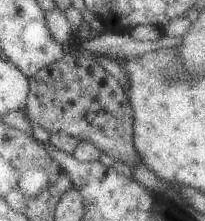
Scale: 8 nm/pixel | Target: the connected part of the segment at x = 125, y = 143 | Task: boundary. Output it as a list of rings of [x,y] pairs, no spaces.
[[[66,52],[59,61],[40,69],[29,78],[27,106],[24,110],[30,126],[33,124],[41,126],[48,133],[62,131],[77,138],[78,141],[88,141],[116,161],[122,160],[131,169],[141,162],[141,156],[134,146],[133,110],[126,91],[116,76],[106,72],[92,58],[83,55],[75,57]]]

